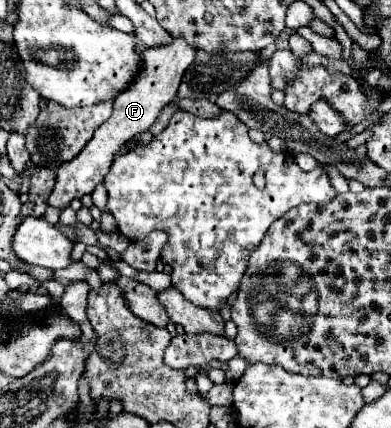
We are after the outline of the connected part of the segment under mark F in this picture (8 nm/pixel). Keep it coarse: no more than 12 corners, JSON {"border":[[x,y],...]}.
{"border":[[148,48],[112,116],[60,164],[52,208],[92,194],[116,152],[174,100],[196,50]]}

